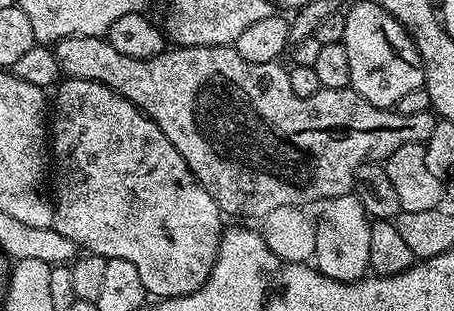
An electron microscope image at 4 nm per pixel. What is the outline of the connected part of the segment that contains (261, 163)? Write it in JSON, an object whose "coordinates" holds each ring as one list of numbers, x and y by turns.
{"coordinates":[[68,36,53,43,52,49,61,73,66,78,92,80,104,84,137,106,147,118,151,118,160,128,160,132,164,132,164,136,168,136,168,140,172,140,176,152,180,152,180,156,184,156,188,168,194,173,194,179,205,188,208,196,212,196,212,200,216,200,223,215,235,214,238,217,235,219,238,220,250,220,246,218,260,220,268,212,273,212,275,208,288,208,289,206,306,208,309,207,309,202,320,201,319,203,321,203,323,200,349,194,353,191,354,173,356,168,360,168,360,164,382,162,389,154,396,152,396,148,400,148,400,144,426,143,428,136,432,136,432,128,436,121,435,115,430,110,415,112,412,116,408,116,393,108,373,106,368,104,368,100,364,100,357,92,349,88,321,89,316,92,316,96,301,98,296,96,296,92,292,92,292,88,288,84,288,69,285,65,282,66,278,62,252,64,249,60,244,60,244,56,235,52,233,46,180,46,167,48,161,54,152,56,148,60,136,60,132,56,123,56,122,53,116,52,116,48,112,48,112,44,107,42,105,37]]}

